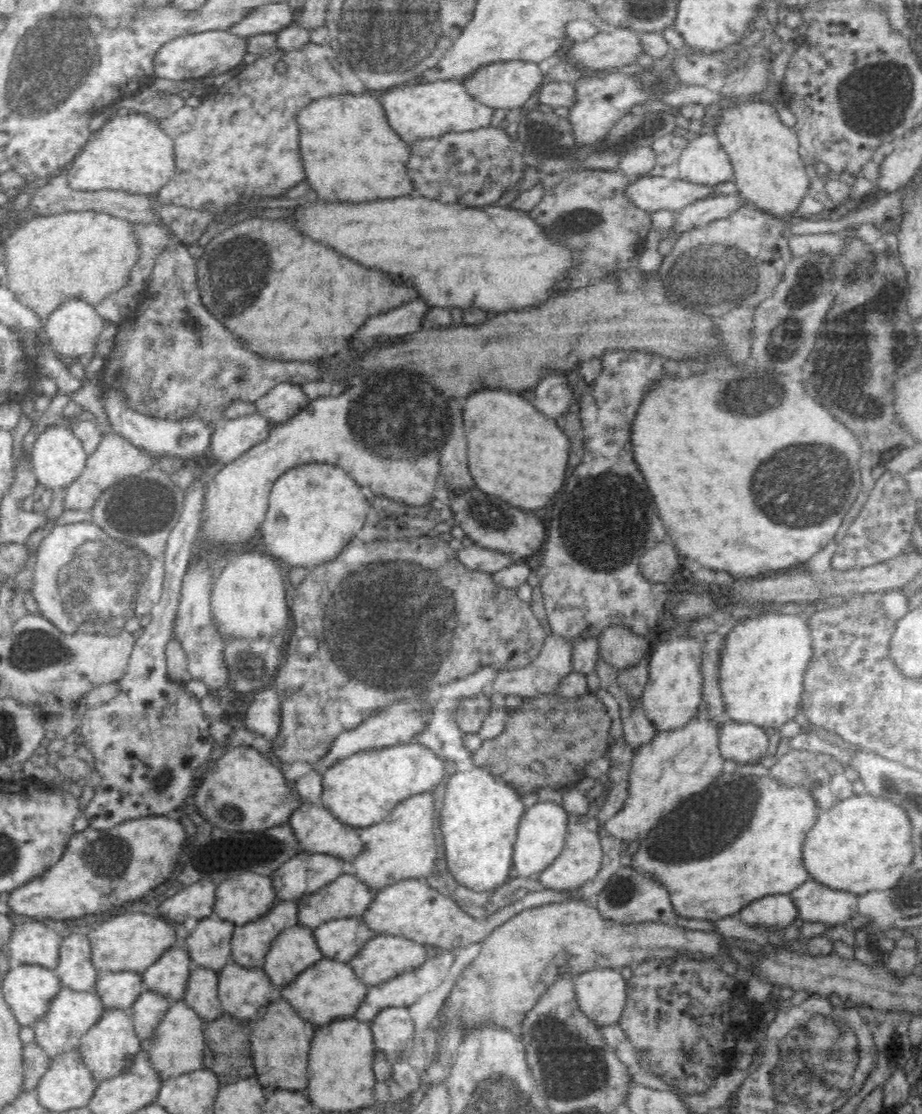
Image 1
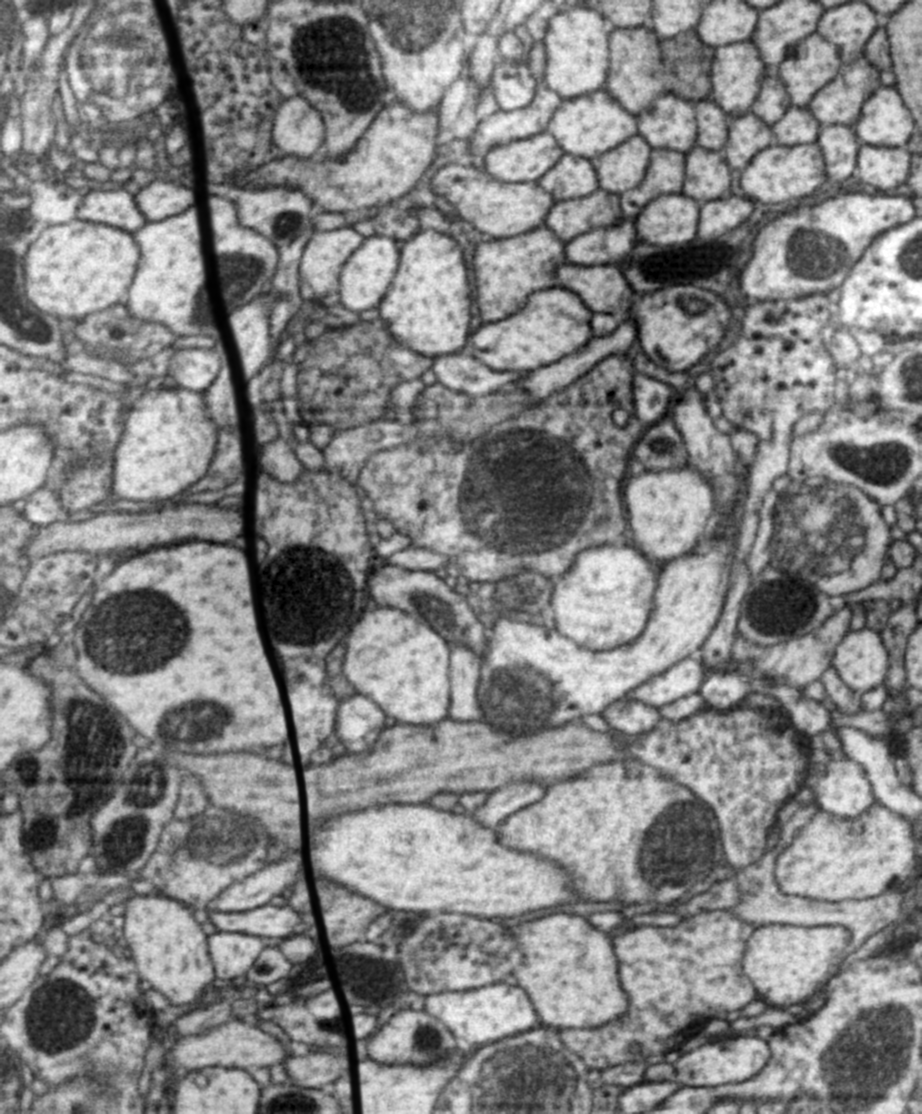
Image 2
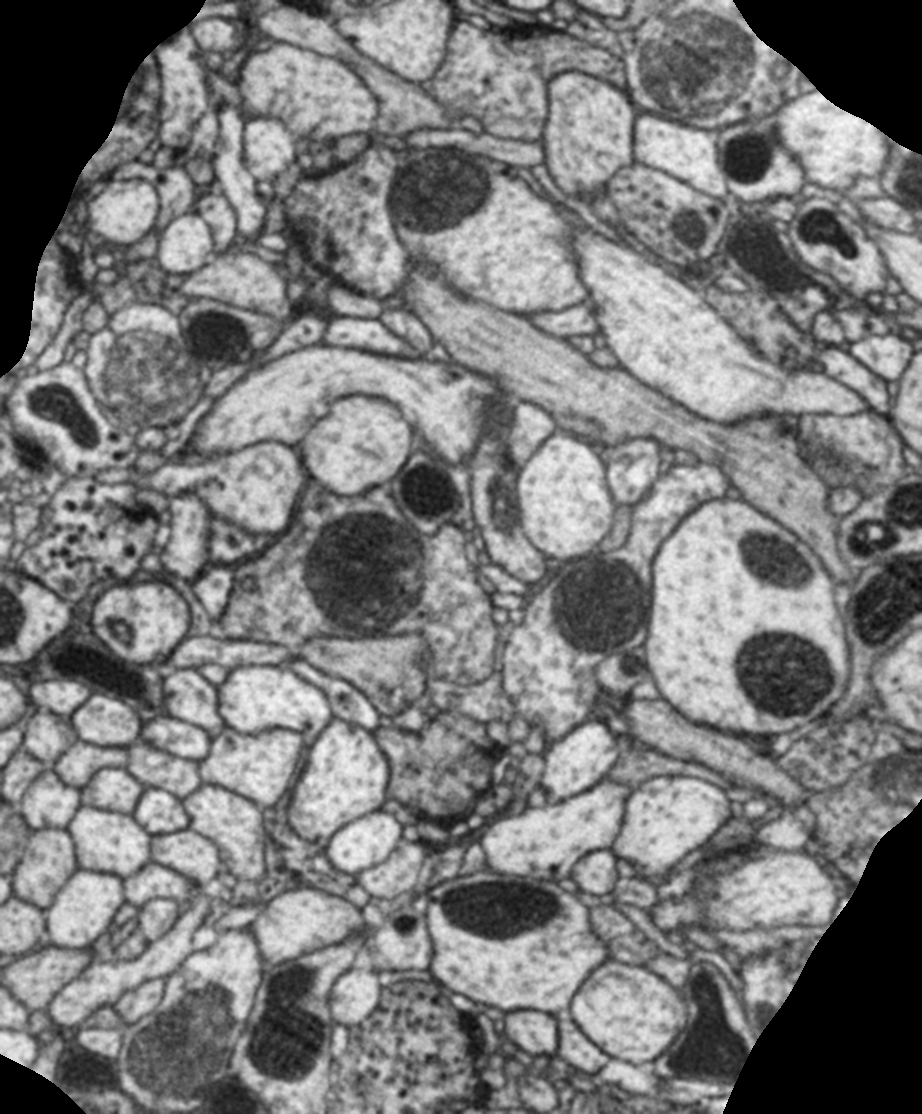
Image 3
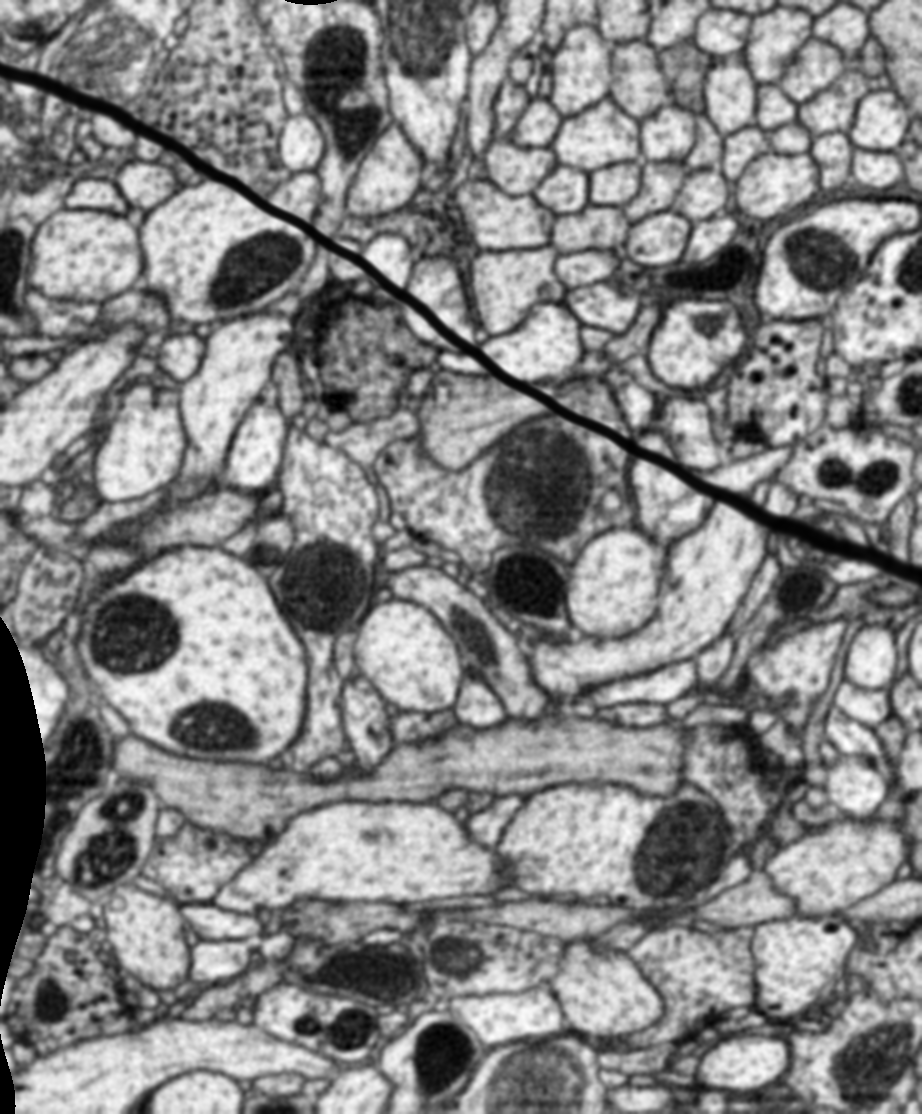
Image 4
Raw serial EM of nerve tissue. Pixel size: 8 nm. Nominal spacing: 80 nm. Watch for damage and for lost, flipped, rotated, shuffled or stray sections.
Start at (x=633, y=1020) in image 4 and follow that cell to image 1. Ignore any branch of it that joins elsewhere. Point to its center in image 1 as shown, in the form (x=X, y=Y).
(x=347, y=151)

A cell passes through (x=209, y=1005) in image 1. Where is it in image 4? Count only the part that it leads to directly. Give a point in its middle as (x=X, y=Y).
(x=707, y=154)

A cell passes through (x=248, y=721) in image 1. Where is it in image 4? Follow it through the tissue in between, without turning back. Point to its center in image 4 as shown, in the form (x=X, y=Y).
(x=639, y=405)

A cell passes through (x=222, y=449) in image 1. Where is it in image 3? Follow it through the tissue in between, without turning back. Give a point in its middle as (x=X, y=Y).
(x=369, y=334)

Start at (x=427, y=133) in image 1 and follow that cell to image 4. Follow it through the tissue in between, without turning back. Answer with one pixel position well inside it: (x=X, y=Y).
(x=496, y=1019)

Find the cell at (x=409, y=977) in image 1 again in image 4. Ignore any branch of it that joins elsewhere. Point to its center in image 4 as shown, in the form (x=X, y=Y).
(x=538, y=127)

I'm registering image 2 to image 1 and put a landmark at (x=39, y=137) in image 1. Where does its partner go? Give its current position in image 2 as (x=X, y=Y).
(x=880, y=976)

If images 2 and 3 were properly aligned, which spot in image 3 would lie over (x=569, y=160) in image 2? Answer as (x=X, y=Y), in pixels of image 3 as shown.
(x=148, y=828)

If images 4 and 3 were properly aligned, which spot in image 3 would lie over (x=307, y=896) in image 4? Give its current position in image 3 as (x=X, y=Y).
(x=778, y=357)

